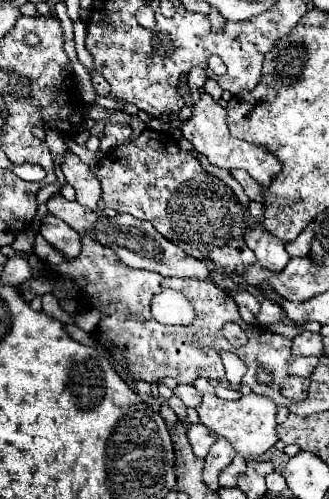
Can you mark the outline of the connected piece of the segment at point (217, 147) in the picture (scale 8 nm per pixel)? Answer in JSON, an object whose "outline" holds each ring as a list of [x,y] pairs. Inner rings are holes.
{"outline":[[[201,91],[201,99],[193,105],[193,113],[187,121],[183,121],[179,125],[183,137],[187,141],[193,143],[193,147],[205,155],[209,159],[209,163],[217,165],[217,167],[223,167],[223,169],[243,169],[247,171],[259,185],[269,185],[271,183],[271,177],[277,175],[281,171],[281,163],[277,163],[277,159],[267,153],[265,149],[261,147],[255,147],[247,141],[241,141],[241,139],[235,139],[231,137],[229,133],[229,127],[227,127],[227,121],[225,121],[225,109],[211,99],[211,95],[207,91]]]}

